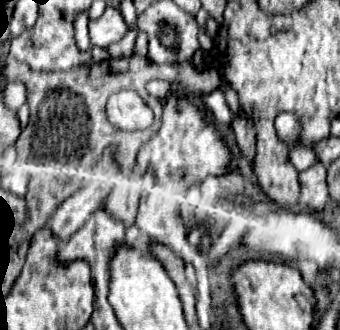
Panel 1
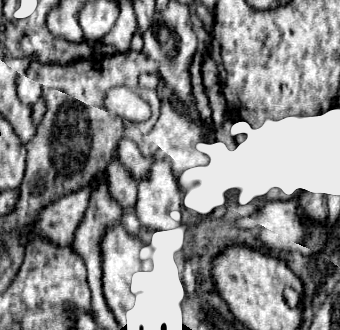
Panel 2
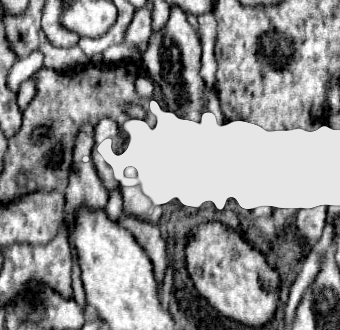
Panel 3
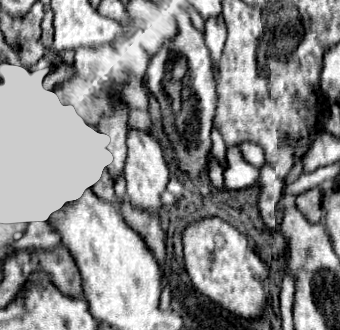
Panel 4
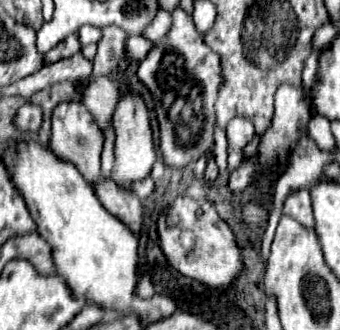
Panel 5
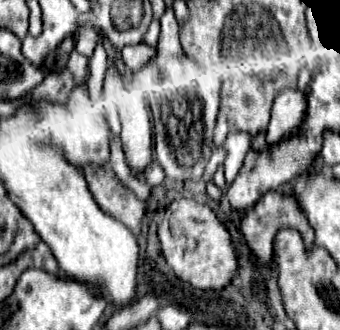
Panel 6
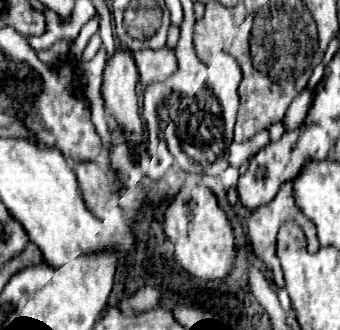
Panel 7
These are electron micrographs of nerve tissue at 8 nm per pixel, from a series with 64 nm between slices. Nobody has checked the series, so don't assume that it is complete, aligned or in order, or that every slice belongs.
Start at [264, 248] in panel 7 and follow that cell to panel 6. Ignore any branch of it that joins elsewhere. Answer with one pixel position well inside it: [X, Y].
[276, 212]

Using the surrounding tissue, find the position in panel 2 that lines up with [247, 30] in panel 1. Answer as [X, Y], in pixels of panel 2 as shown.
[242, 23]

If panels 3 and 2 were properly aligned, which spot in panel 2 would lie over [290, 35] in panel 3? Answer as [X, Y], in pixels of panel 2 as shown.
[291, 31]

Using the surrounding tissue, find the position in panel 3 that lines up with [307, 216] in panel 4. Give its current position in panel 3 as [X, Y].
[306, 233]

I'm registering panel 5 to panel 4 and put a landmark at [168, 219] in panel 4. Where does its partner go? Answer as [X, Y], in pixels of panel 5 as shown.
[150, 209]

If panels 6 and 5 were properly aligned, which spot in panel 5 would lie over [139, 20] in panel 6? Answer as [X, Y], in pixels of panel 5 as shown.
[153, 13]

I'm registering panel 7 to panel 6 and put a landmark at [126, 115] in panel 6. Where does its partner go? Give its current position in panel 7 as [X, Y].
[121, 121]

